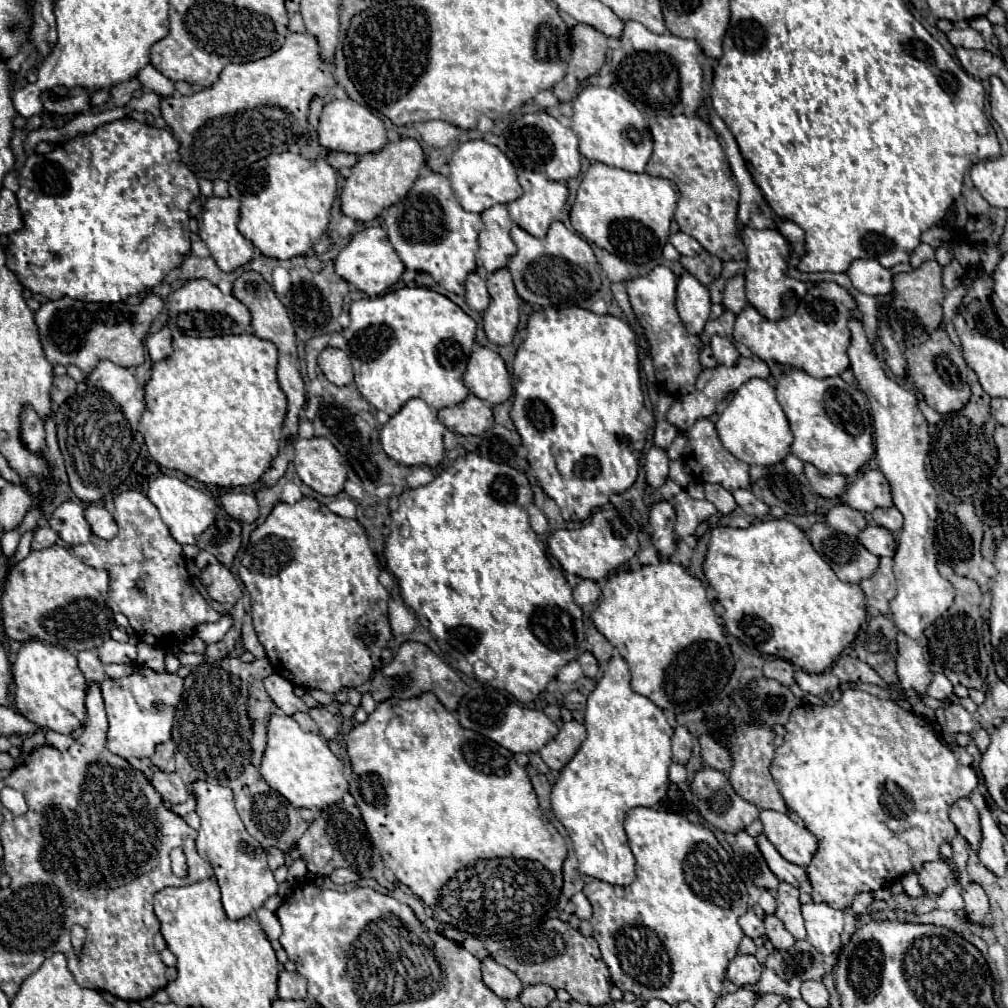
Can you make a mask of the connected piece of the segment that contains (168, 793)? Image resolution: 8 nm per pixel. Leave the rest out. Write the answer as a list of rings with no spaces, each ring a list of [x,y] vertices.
[[[155,771],[151,783],[163,795],[165,801],[169,801],[169,803],[183,803],[183,801],[187,801],[187,787],[185,787],[185,783],[181,781],[181,777],[177,773]]]

